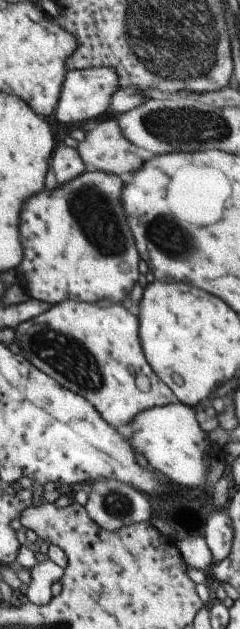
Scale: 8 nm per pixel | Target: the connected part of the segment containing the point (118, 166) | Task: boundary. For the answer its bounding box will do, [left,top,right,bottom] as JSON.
[76,117,147,176]

